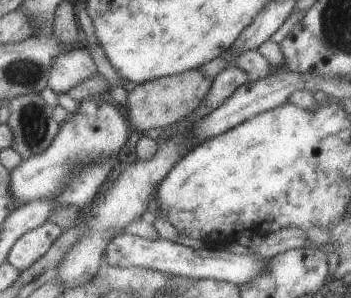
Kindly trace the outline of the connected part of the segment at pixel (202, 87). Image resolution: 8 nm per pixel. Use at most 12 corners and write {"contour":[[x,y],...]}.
{"contour":[[199,70],[128,89],[121,107],[141,133],[196,111],[213,79]]}

